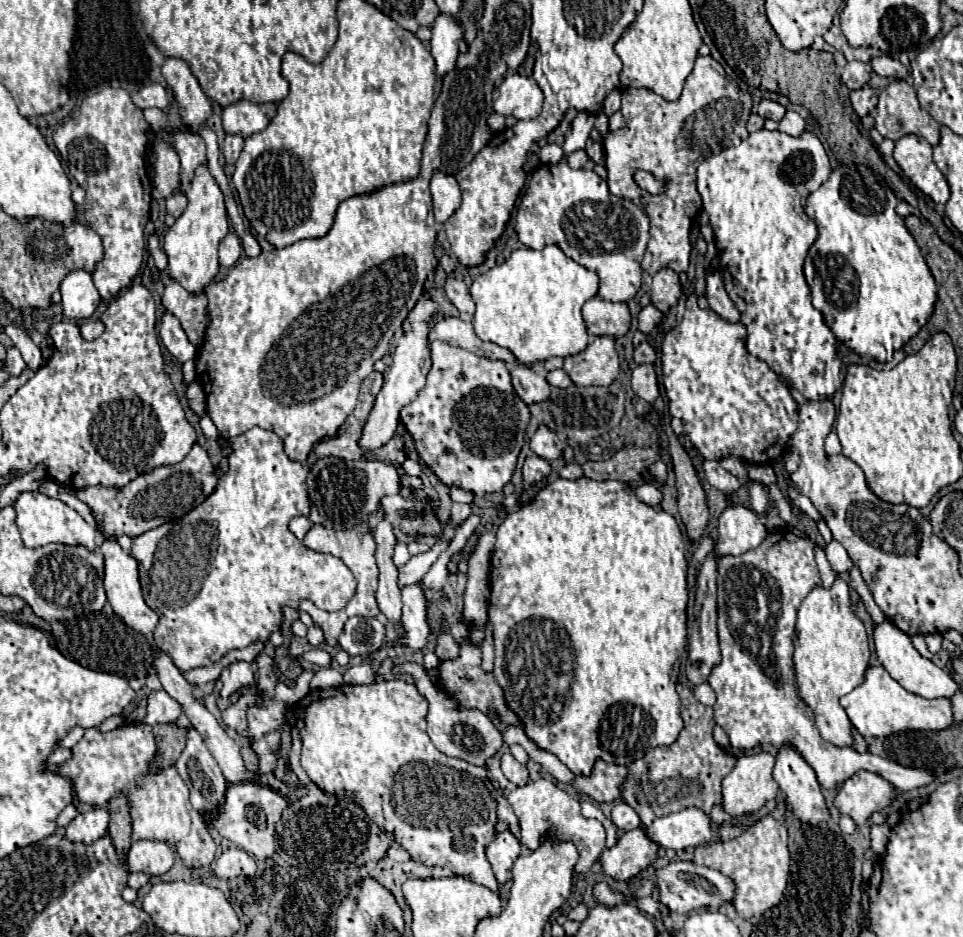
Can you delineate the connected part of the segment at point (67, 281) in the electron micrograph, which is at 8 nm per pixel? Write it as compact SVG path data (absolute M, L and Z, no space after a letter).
M82 269L72 271L64 277L60 293L62 293L64 315L74 321L92 317L92 313L100 305L100 295L92 283L92 275Z

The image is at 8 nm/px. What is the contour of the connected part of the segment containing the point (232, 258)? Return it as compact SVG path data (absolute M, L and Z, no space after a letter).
M228 233L222 243L220 243L220 265L222 267L232 267L242 253L242 245L236 233Z

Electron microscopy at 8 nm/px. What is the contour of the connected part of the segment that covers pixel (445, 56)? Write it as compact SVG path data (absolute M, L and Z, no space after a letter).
M438 15L438 19L432 25L432 39L430 39L430 53L436 61L438 77L444 77L448 71L454 69L460 37L462 37L460 23L446 15Z

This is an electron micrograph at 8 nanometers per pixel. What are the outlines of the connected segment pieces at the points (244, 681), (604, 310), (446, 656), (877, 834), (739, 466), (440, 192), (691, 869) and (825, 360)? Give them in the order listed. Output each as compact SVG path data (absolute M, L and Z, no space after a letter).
M236 661L236 663L230 663L228 667L224 667L222 675L220 675L220 681L224 683L220 697L228 699L234 691L238 691L242 687L254 687L256 684L254 673L253 666L244 661Z
M598 295L584 303L582 317L590 335L606 335L614 339L626 335L632 321L626 303L604 301Z
M442 633L438 637L438 645L436 645L434 653L440 661L454 661L460 655L460 647L456 645L456 641L452 639L450 633Z
M886 823L882 825L872 825L872 847L874 851L880 855L884 855L884 845L886 845L886 837L888 837L890 827Z
M724 457L724 459L720 459L720 465L726 469L726 471L730 471L732 475L736 475L738 479L748 479L746 475L748 475L748 471L746 471L746 461L742 461L742 459L738 459L738 457Z
M436 171L430 181L430 191L434 199L436 223L444 223L452 213L456 213L456 209L460 209L462 195L454 177L442 175Z
M674 861L668 867L654 873L654 881L658 887L658 899L672 911L672 913L692 913L700 907L722 907L732 901L736 895L736 883L720 873L718 869L702 867L692 861Z
M766 129L750 133L750 137L738 147L728 147L712 155L702 161L696 171L698 193L702 195L704 211L710 215L714 241L720 249L720 273L724 277L728 297L740 311L740 323L748 333L744 339L746 349L754 357L760 357L760 361L768 363L784 385L798 389L808 401L816 401L816 397L832 397L844 383L844 363L836 353L838 339L824 323L822 313L812 305L810 289L802 271L808 249L818 235L816 223L804 213L804 193L808 195L818 189L828 173L830 161L816 135L804 133L800 137L790 137L786 133Z

